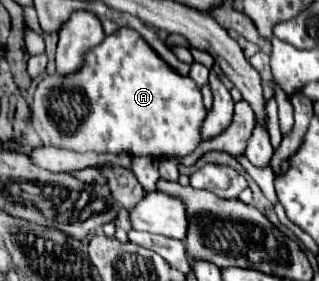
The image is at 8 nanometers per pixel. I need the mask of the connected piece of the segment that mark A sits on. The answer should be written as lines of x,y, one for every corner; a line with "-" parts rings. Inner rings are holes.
121,28
107,36
99,46
91,48
83,56
83,66
73,74
51,74
45,76
33,94
29,122
37,128
43,144
71,152
97,152
97,154
119,154
129,152
131,156
171,158
187,156
201,142
201,128
195,128
195,114
203,116
205,106
201,90
189,80
171,70
137,32

